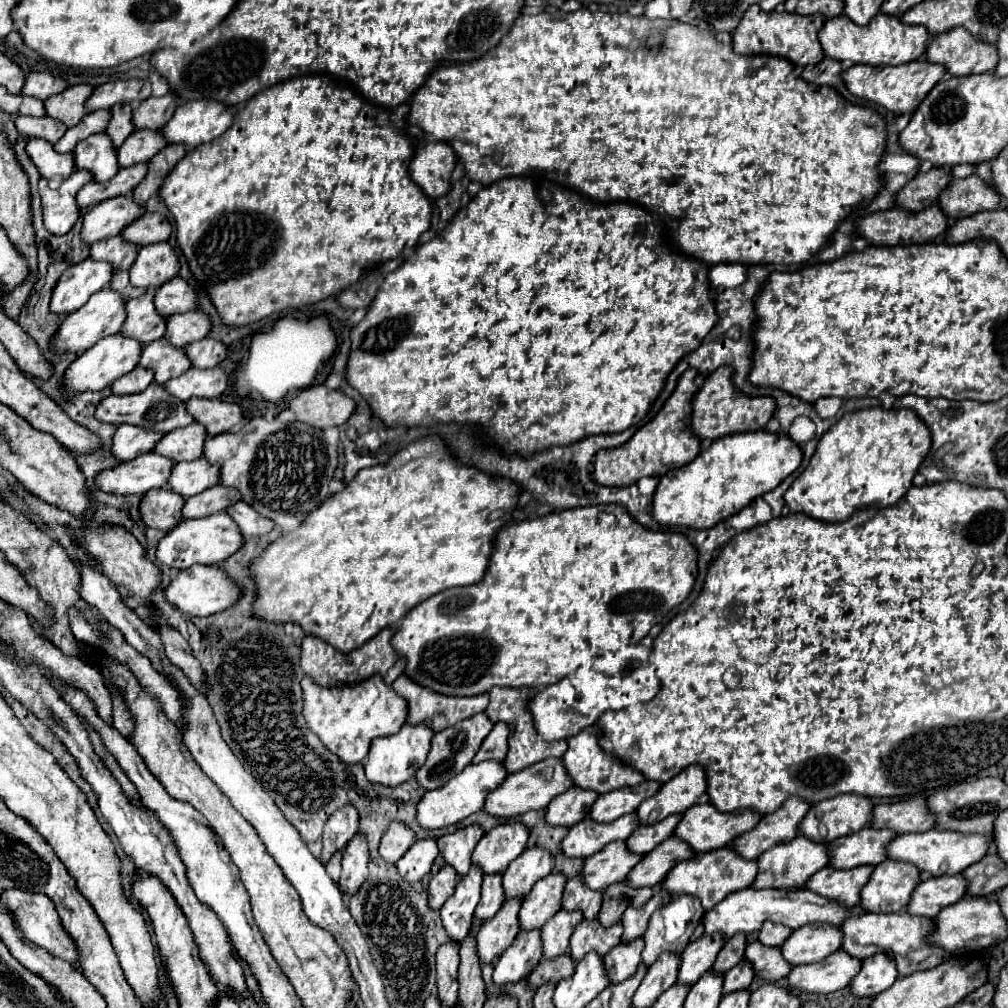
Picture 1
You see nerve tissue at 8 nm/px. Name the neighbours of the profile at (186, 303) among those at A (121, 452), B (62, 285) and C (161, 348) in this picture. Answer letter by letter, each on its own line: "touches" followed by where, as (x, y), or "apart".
A: apart
B: apart
C: apart

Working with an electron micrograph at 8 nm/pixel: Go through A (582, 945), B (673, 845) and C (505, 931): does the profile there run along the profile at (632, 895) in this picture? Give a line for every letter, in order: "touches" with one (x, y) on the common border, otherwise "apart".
A: touches (604, 926)
B: touches (638, 887)
C: apart

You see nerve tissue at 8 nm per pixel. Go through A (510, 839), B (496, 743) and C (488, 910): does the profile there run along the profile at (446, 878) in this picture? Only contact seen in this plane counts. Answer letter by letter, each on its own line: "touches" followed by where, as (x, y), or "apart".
A: apart
B: apart
C: apart

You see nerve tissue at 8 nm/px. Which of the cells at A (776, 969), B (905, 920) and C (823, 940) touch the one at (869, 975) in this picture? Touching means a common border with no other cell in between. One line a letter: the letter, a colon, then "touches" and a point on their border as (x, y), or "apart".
A: apart
B: touches (874, 954)
C: apart

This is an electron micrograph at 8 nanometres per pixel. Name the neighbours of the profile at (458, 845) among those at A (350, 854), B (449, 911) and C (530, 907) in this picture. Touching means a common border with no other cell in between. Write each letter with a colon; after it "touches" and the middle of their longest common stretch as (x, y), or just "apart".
A: apart
B: touches (467, 873)
C: apart

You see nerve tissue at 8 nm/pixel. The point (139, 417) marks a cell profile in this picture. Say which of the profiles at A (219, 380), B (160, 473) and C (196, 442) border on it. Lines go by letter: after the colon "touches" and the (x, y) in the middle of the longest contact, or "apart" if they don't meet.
A: touches (172, 395)
B: apart
C: touches (179, 427)

